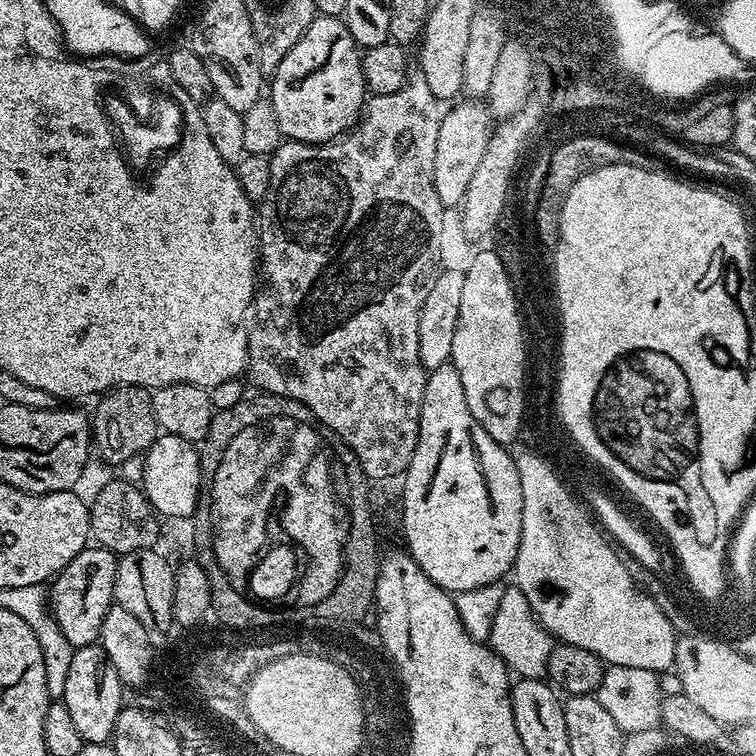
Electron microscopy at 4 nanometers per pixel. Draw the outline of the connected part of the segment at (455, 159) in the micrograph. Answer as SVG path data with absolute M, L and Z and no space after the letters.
M464 98L453 103L452 108L443 113L438 126L438 146L434 150L434 190L438 190L438 198L444 203L445 209L452 210L452 207L463 205L466 186L470 186L470 178L486 151L487 143L490 142L494 129L494 116L487 103L476 98Z

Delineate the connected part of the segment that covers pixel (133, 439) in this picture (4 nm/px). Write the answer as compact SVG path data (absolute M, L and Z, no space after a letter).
M126 386L113 388L95 401L94 412L94 448L108 464L124 464L147 452L149 446L156 441L158 429L154 418L152 394L147 388Z

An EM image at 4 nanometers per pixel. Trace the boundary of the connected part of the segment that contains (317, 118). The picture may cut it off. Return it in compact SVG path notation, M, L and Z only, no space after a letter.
M317 15L306 34L294 42L290 54L282 58L278 70L270 78L270 99L278 114L281 137L300 140L303 144L327 144L357 127L366 103L364 66L361 49L354 42L347 23L339 16Z

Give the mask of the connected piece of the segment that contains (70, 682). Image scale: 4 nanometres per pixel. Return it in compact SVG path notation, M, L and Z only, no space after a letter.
M99 643L87 644L73 651L70 658L70 671L66 673L66 690L62 703L66 706L66 710L70 710L70 715L74 717L74 726L77 727L78 734L82 734L86 744L106 744L111 741L112 732L116 729L116 719L122 707L120 699L123 698L124 692L126 693L126 688L118 678L118 670L110 666L110 658Z

